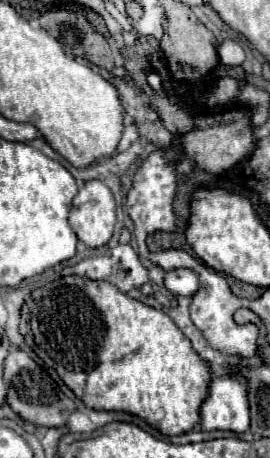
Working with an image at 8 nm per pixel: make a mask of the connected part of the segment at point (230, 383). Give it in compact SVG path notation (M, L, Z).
M214 377L210 395L200 409L202 431L234 431L250 429L250 403L244 383L232 377Z

